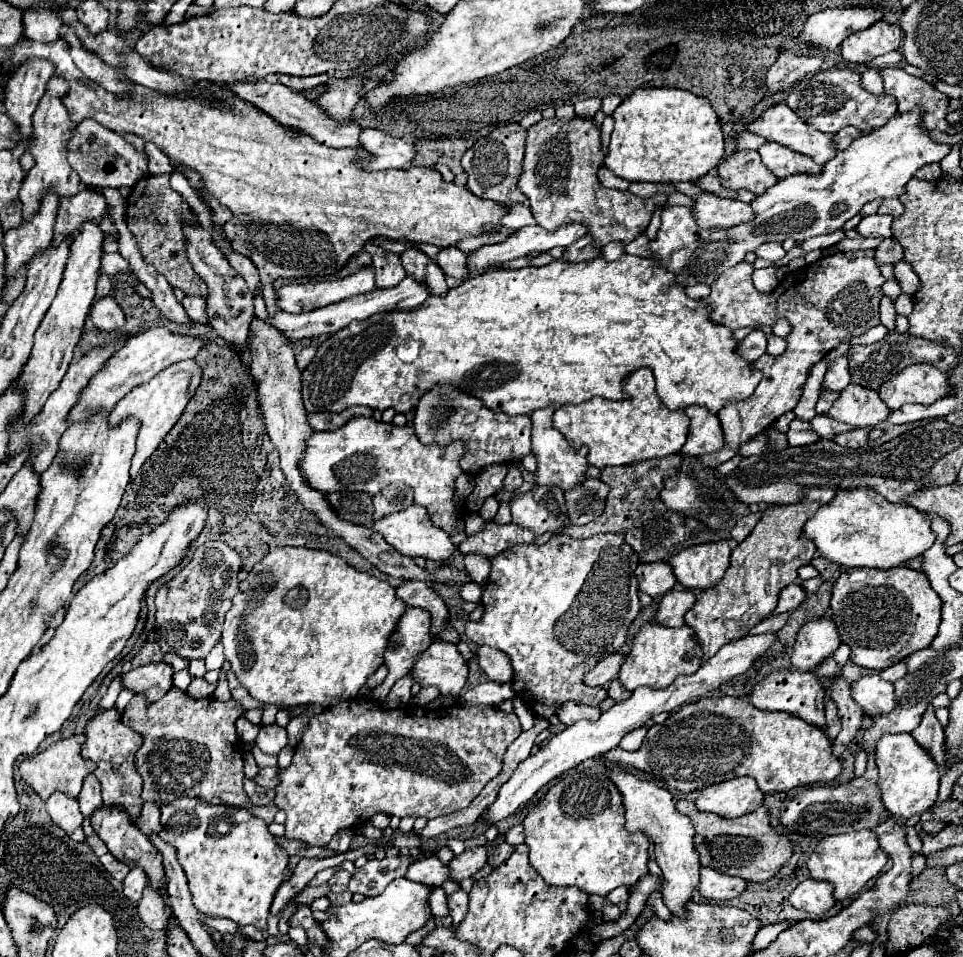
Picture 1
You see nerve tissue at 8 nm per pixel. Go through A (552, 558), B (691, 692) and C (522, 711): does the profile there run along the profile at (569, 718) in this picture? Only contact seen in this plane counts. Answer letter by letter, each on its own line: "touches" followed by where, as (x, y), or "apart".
A: touches (576, 701)
B: touches (583, 719)
C: apart

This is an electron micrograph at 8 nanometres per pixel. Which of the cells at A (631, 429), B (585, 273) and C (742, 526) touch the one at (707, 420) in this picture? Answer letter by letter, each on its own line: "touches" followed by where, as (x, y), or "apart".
A: touches (688, 430)
B: touches (702, 407)
C: apart

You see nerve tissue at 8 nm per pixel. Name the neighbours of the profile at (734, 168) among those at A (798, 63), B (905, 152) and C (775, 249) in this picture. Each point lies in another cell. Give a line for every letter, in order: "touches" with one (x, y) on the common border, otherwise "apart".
A: apart
B: touches (767, 189)
C: apart

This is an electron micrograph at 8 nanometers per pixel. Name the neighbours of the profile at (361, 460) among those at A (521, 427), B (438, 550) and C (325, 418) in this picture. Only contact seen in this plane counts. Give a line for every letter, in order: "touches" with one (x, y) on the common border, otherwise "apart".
A: touches (442, 446)
B: touches (430, 518)
C: touches (344, 424)

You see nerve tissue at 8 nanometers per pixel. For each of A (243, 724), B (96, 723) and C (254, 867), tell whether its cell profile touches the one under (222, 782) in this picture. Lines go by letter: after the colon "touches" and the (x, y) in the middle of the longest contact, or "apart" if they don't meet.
A: touches (237, 731)
B: touches (135, 753)
C: touches (248, 811)

